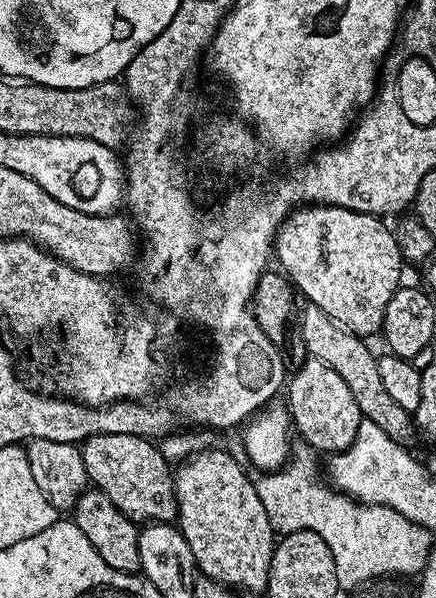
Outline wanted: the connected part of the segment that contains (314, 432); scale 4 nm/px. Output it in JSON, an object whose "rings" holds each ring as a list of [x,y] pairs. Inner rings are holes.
{"rings":[[[309,357],[287,380],[286,395],[287,391],[286,406],[291,426],[313,452],[344,451],[352,444],[354,437],[358,437],[358,425],[362,418],[358,401],[354,401],[346,381],[342,381],[342,377],[338,377],[330,365],[322,365],[322,361]]]}

